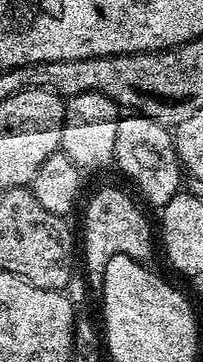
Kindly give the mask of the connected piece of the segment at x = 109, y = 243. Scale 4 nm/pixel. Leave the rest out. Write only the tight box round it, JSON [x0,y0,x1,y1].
[80,189,156,287]

